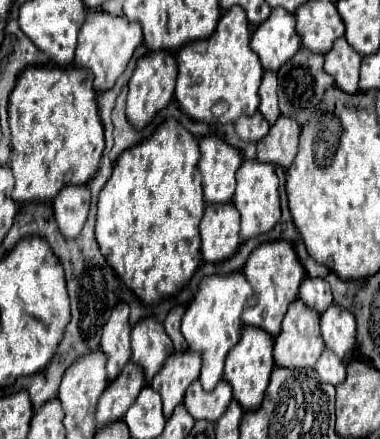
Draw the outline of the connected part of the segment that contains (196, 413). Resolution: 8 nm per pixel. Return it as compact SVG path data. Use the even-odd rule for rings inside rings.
M219 380L219 386L215 386L215 390L211 392L205 392L199 382L193 382L185 394L183 404L195 420L217 422L231 400L231 386L227 386L225 380Z

